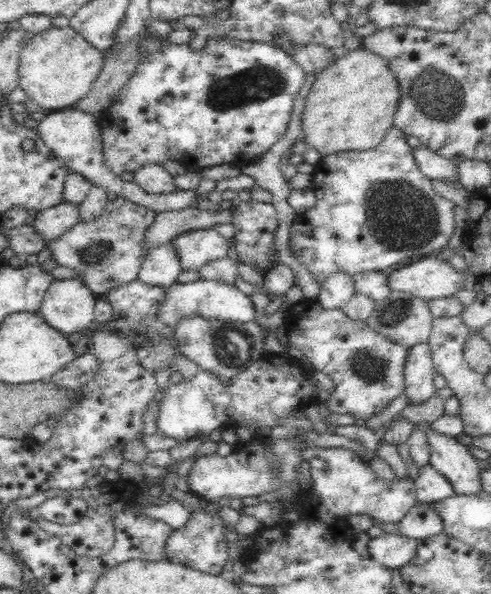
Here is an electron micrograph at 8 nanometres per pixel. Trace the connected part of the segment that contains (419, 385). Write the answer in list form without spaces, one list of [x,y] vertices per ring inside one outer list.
[[[428,341],[409,346],[403,365],[404,393],[410,403],[423,403],[434,395],[435,368],[432,364],[432,351]]]

